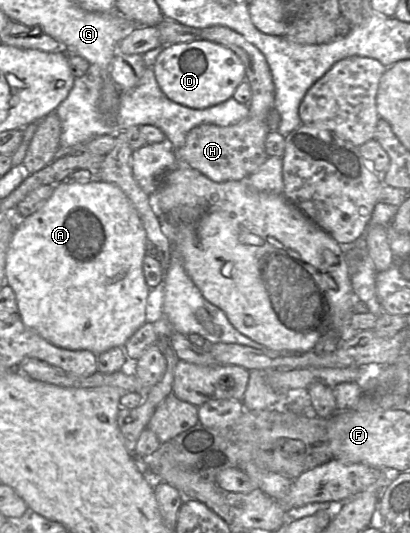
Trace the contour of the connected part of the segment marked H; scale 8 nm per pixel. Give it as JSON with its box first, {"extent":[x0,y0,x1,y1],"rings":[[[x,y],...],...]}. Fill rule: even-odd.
{"extent":[176,26,275,182],"rings":[[[210,26],[200,31],[201,40],[221,44],[231,49],[242,61],[246,79],[252,90],[249,114],[242,121],[230,126],[202,124],[187,135],[184,146],[176,149],[180,163],[187,163],[215,182],[242,180],[257,171],[268,159],[265,140],[270,132],[267,123],[269,112],[274,109],[275,86],[272,73],[263,53],[241,34],[225,26]]]}

